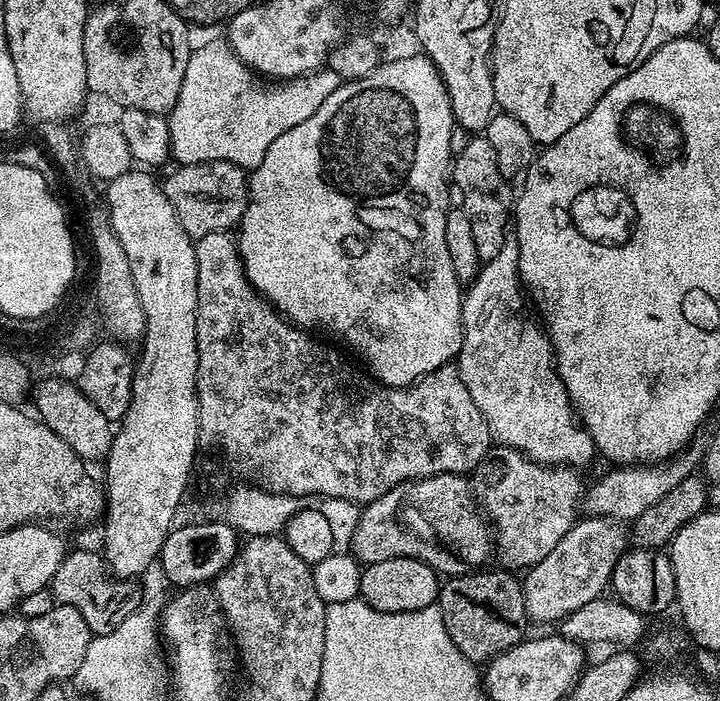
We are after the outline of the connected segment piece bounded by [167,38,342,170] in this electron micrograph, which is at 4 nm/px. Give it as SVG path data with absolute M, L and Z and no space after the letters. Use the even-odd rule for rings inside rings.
M227 39L205 40L201 48L191 49L178 102L167 117L171 159L177 165L230 162L245 170L256 168L270 145L286 130L302 126L342 82L338 73L321 70L295 80L264 83L237 58Z

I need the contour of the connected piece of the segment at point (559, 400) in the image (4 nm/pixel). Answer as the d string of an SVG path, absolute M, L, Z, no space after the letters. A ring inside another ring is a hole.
M515 239L505 240L502 250L495 258L483 261L480 272L467 285L460 305L462 306L462 346L458 367L474 406L482 414L489 434L497 445L518 450L528 459L539 464L567 466L577 470L597 459L596 443L590 438L587 428L580 423L562 378L556 373L556 357L552 354L552 343L548 334L535 319L528 317L529 305L520 282L518 270L518 246Z

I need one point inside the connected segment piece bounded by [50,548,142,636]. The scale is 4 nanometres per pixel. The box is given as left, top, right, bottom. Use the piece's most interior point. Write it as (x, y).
(81, 580)

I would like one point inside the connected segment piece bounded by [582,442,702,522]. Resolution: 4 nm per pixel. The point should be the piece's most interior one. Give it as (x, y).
(626, 493)

